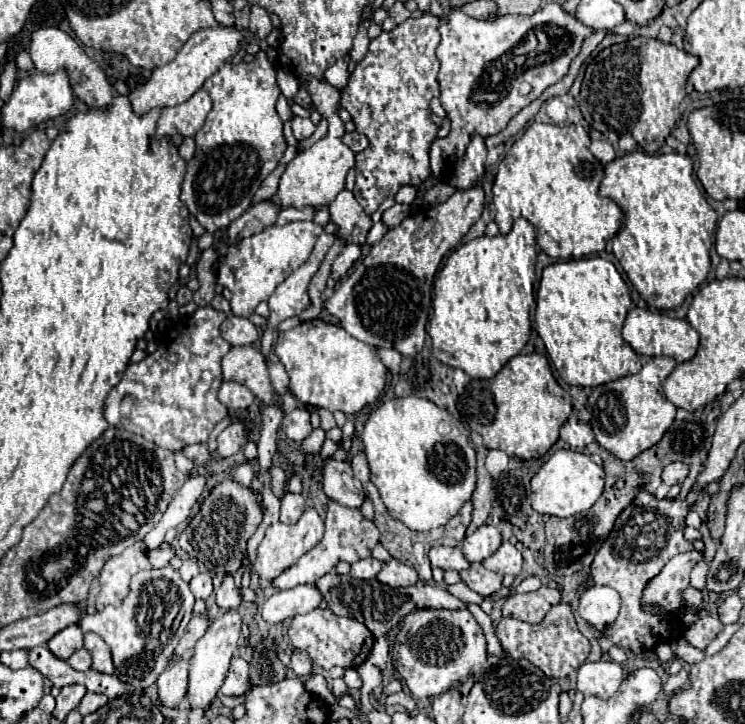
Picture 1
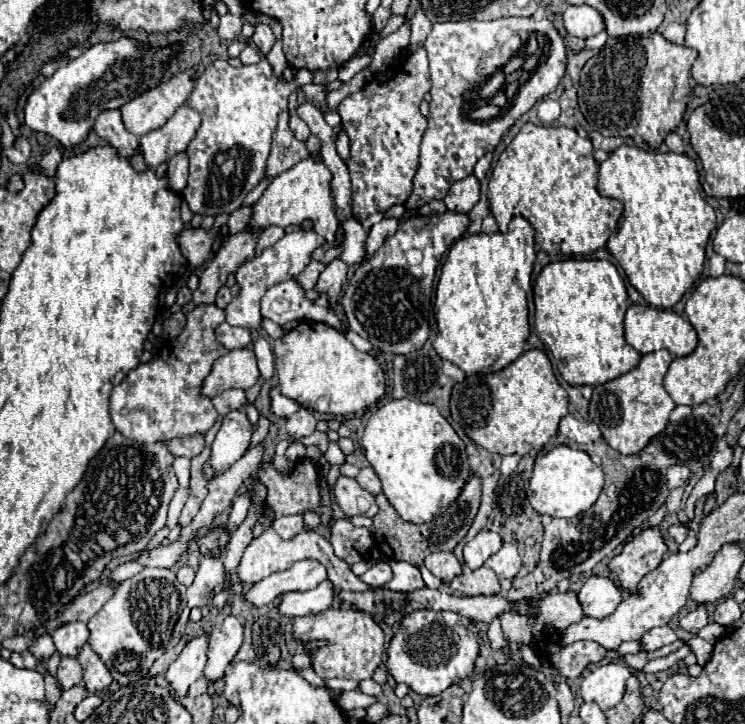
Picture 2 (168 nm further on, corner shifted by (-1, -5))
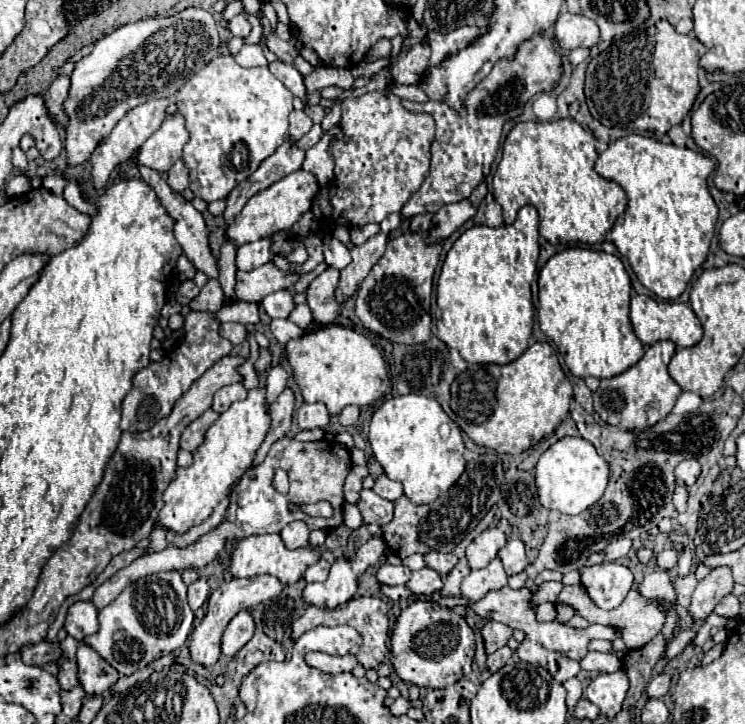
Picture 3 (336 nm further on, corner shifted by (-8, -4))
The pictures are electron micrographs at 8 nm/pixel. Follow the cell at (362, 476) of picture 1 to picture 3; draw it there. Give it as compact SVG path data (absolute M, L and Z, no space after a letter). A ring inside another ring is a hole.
M382 474L382 476L376 480L376 484L374 484L372 490L374 490L378 496L382 496L382 498L386 498L386 500L390 500L390 502L398 500L398 498L404 494L402 484L390 480L386 474Z

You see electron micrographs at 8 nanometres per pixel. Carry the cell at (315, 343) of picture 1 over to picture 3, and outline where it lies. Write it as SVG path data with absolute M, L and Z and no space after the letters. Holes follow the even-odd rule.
M318 326L286 346L288 362L294 370L304 402L324 402L330 414L340 414L346 406L366 406L390 390L386 362L376 346L364 336L344 326Z

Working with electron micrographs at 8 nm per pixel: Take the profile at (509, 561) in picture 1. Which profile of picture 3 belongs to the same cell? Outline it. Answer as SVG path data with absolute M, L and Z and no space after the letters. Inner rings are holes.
M508 540L506 546L498 552L498 558L504 564L504 570L508 576L512 574L520 574L526 570L526 566L530 564L526 558L526 550L524 550L524 542L522 540Z

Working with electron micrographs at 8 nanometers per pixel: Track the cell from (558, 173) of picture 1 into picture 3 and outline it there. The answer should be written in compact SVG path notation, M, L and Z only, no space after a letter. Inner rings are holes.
M560 118L550 122L518 122L504 140L502 160L492 180L494 198L504 210L504 222L512 224L516 220L516 212L524 204L532 204L540 214L539 234L552 246L592 246L604 242L614 220L626 210L626 194L614 180L596 174L594 162L598 158L598 152L594 144L596 138L592 136L592 132L584 130L572 118Z

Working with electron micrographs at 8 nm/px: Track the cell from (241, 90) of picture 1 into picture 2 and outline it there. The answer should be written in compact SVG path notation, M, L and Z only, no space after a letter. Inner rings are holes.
M265 57L255 65L239 69L219 59L197 79L187 103L201 113L203 121L185 151L189 155L189 181L181 193L193 213L213 217L231 215L265 177L277 115L288 107L291 89L295 91L300 85L313 82L313 73L299 70L291 82L281 83Z

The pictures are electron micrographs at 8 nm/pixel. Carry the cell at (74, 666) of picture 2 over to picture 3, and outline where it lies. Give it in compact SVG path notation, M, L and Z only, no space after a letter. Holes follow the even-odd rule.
M64 660L60 664L60 672L58 672L58 682L62 690L70 690L78 686L78 668L74 660Z

